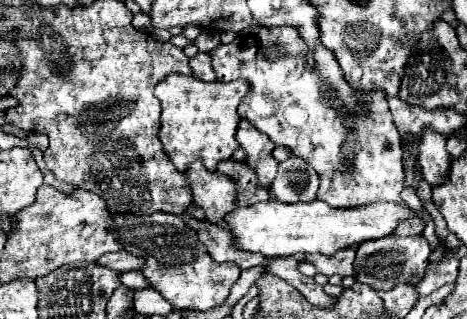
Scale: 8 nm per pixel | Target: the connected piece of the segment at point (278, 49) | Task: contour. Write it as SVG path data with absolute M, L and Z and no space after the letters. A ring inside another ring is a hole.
M253 26L245 28L245 32L239 32L231 44L217 46L211 52L211 66L221 82L237 78L245 78L249 82L251 90L239 106L239 116L267 134L273 144L289 148L293 154L303 156L307 164L313 166L319 176L319 200L325 200L335 208L359 208L381 200L403 204L401 190L405 186L405 172L401 164L401 136L393 124L389 106L385 102L385 92L365 92L369 114L359 110L355 106L353 88L347 84L345 74L331 50L325 46L309 50L299 38L299 32L291 26Z

